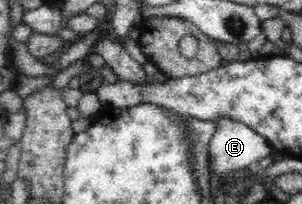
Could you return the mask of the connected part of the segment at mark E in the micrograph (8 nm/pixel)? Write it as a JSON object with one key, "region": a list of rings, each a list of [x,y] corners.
{"region":[[[218,120],[214,138],[209,143],[209,174],[224,179],[230,173],[252,169],[274,151],[270,144],[249,126],[234,120]]]}

